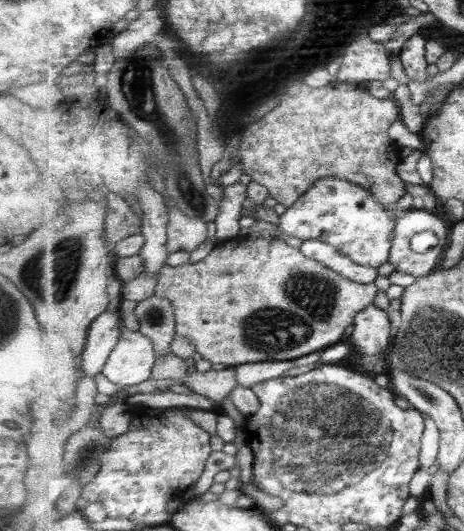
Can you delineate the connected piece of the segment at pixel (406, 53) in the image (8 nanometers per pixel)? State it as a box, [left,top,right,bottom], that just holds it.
[398,32,430,82]

